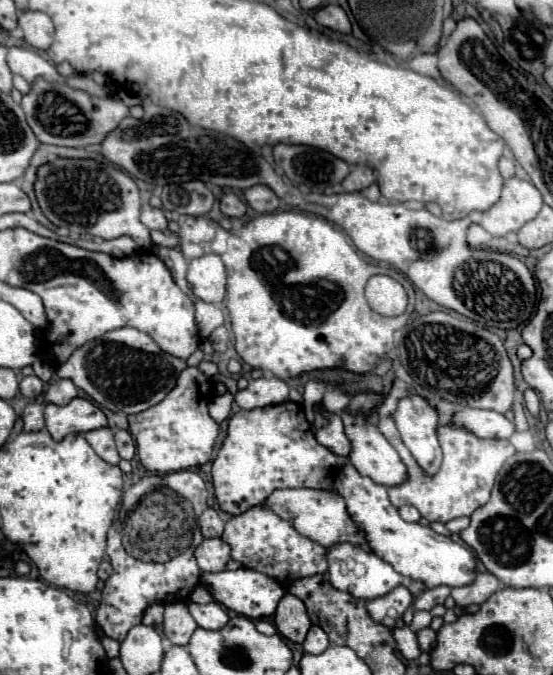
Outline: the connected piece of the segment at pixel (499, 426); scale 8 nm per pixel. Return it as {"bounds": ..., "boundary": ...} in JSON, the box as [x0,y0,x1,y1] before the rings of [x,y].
{"bounds":[451,408,515,438],"boundary":[[[463,408],[455,412],[451,424],[455,428],[465,428],[479,438],[511,438],[515,432],[515,424],[495,410]]]}

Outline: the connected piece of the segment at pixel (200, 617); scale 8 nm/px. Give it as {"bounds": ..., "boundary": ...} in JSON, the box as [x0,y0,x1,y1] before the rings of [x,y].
{"bounds":[187,602,229,630],"boundary":[[[187,602],[187,610],[191,612],[191,616],[195,618],[195,622],[201,628],[207,630],[219,630],[227,624],[229,616],[227,612],[221,608],[221,604],[217,602],[209,602],[209,604],[195,604],[195,602]]]}

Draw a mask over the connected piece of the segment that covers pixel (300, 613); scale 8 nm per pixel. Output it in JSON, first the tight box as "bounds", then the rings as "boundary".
{"bounds":[275,592,311,644],"boundary":[[[287,592],[275,610],[275,626],[281,636],[301,644],[311,628],[311,620],[307,616],[305,604],[297,596]]]}

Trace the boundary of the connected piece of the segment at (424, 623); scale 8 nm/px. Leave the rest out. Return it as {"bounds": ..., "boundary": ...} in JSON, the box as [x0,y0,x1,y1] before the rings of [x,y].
{"bounds":[411,612,431,632],"boundary":[[[415,612],[413,614],[413,622],[411,622],[411,630],[413,632],[419,632],[421,628],[427,628],[429,622],[431,622],[431,614],[429,612]]]}

